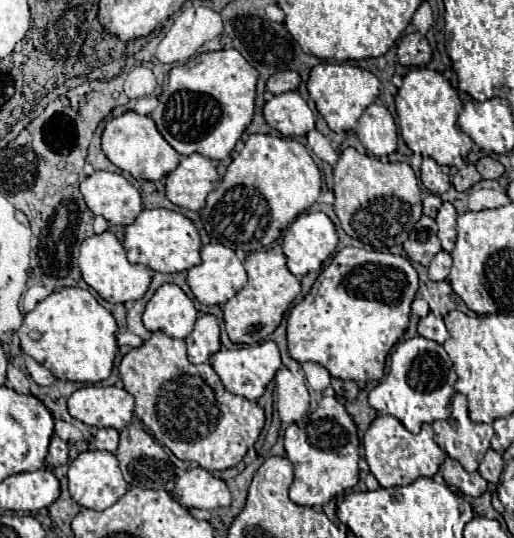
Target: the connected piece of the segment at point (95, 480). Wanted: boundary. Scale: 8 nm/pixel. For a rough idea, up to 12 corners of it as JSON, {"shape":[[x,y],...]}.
{"shape":[[81,452],[69,464],[69,492],[91,510],[125,492],[115,454]]}

